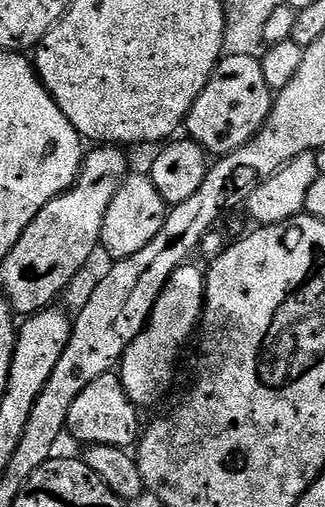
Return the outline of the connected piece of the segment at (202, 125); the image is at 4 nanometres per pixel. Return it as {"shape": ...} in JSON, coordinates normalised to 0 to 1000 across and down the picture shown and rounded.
{"shape":[[[692,107],[658,136],[634,176],[622,176],[609,199],[597,199],[597,207],[585,215],[572,237],[575,272],[600,278],[652,310],[720,302],[720,294],[745,294],[745,286],[772,278],[825,241],[825,225],[837,221],[840,201],[843,181],[831,176],[831,168],[818,168],[818,152],[806,144],[797,114],[785,108],[714,110]]]}

